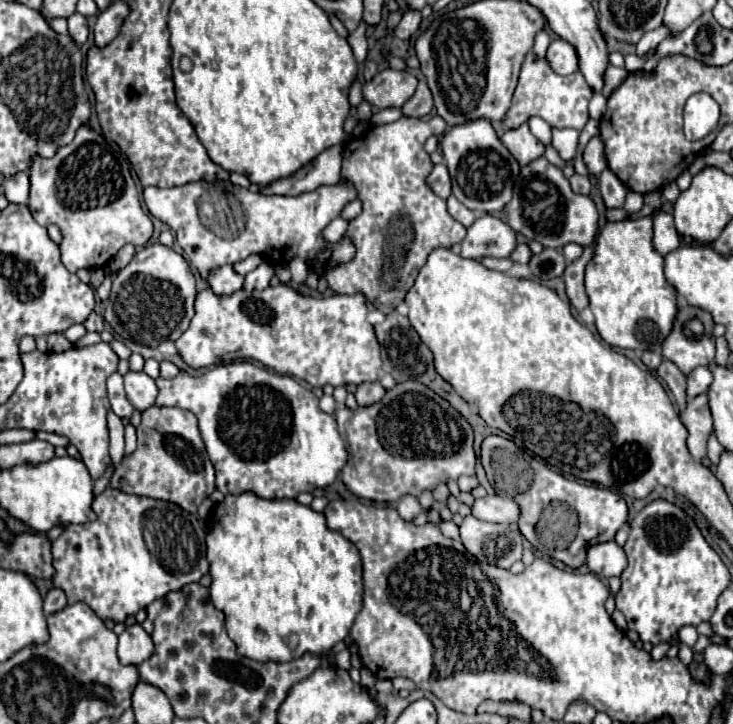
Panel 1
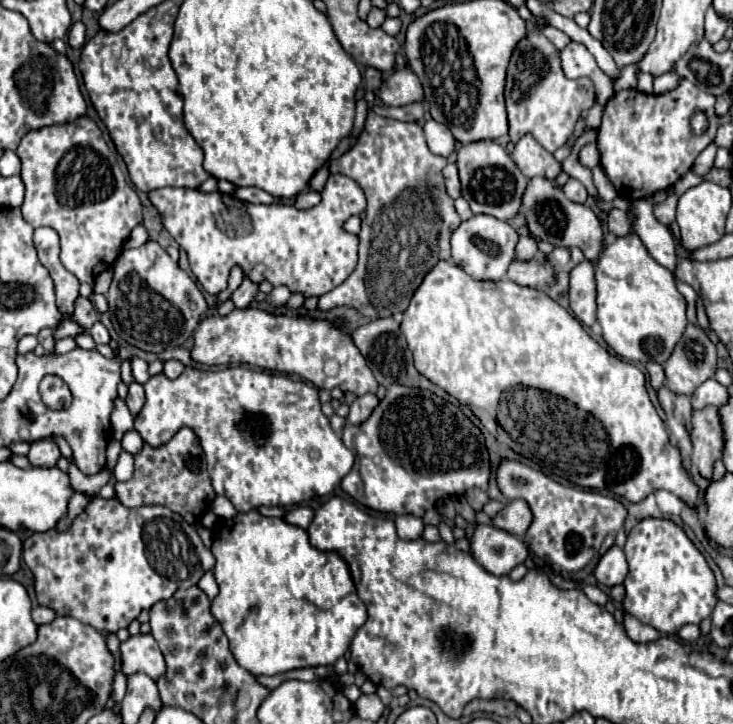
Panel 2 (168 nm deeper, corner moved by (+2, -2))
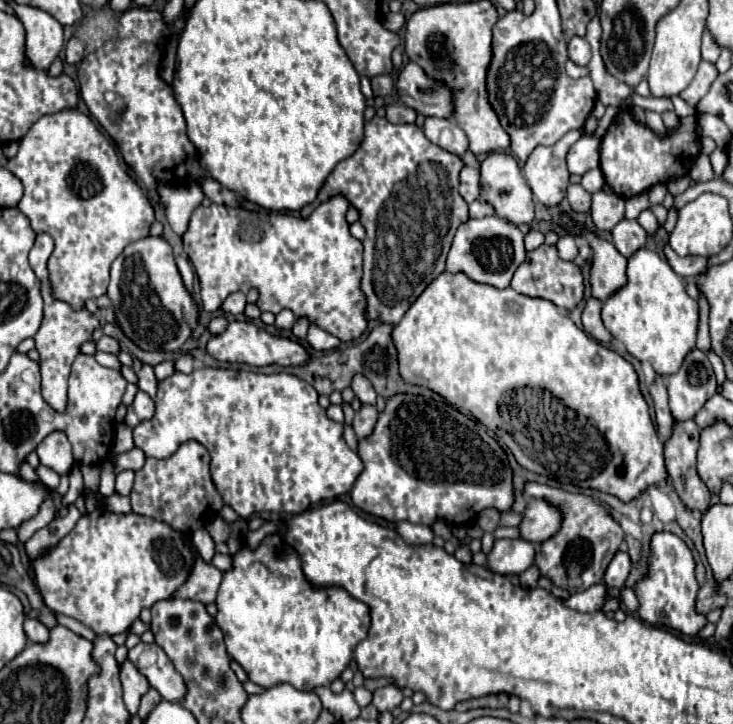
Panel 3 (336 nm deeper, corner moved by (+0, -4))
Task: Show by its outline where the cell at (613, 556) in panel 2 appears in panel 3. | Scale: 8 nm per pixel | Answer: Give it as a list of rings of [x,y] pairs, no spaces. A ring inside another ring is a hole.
[[[617,551],[615,557],[613,557],[613,561],[609,563],[609,567],[607,567],[607,571],[605,571],[603,581],[605,581],[605,585],[609,585],[609,587],[621,589],[621,587],[625,585],[625,581],[627,581],[629,571],[631,571],[631,559],[629,559],[629,555]]]

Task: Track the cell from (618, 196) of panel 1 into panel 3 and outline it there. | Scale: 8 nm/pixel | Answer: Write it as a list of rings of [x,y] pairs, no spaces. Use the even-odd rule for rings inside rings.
[[[621,219],[613,227],[611,235],[613,235],[613,245],[625,257],[629,257],[633,251],[641,249],[645,245],[645,241],[647,241],[645,229],[635,219]]]

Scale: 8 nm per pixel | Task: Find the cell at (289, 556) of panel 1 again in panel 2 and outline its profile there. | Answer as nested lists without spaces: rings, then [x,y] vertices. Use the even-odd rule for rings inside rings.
[[[257,511],[237,513],[237,517],[231,523],[229,537],[215,537],[211,551],[213,551],[215,559],[217,559],[213,571],[215,571],[215,579],[217,579],[219,587],[219,593],[211,603],[211,613],[215,617],[215,620],[221,623],[225,635],[229,637],[229,649],[231,649],[233,657],[237,659],[237,663],[241,667],[245,667],[253,675],[277,675],[277,673],[285,673],[285,671],[293,671],[293,669],[303,669],[303,667],[333,665],[339,657],[345,655],[345,651],[349,649],[349,645],[351,645],[351,641],[353,641],[353,637],[357,633],[357,629],[367,621],[367,607],[359,599],[359,595],[355,591],[355,585],[353,585],[349,567],[345,565],[345,561],[337,553],[321,553],[319,549],[313,549],[309,545],[307,531],[301,529],[301,527],[287,525],[283,519],[277,519],[277,517],[263,517]]]

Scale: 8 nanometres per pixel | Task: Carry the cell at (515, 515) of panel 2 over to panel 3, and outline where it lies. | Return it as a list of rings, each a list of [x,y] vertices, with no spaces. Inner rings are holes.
[[[531,499],[523,511],[519,533],[525,541],[543,543],[559,529],[559,523],[561,515],[553,505],[541,499]]]

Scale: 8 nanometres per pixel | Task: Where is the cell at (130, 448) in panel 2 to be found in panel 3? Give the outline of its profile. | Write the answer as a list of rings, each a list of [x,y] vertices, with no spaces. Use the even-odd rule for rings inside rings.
[[[133,447],[131,451],[125,451],[121,455],[113,455],[115,459],[115,471],[121,473],[125,469],[133,469],[133,471],[139,471],[143,465],[145,465],[145,455],[143,451],[139,451],[137,447]]]

